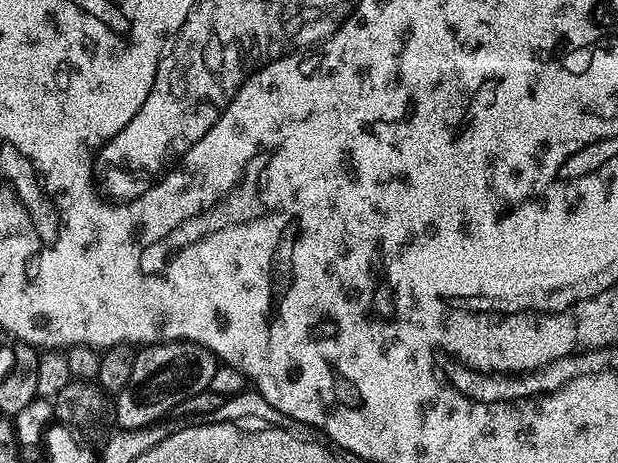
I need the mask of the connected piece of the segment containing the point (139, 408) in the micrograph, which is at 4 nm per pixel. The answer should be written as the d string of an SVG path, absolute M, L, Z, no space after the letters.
M161 341L145 345L136 353L134 371L130 371L130 383L115 394L116 425L121 429L140 429L171 414L182 399L198 395L208 388L210 379L218 367L216 356L209 349L195 345L193 341Z

